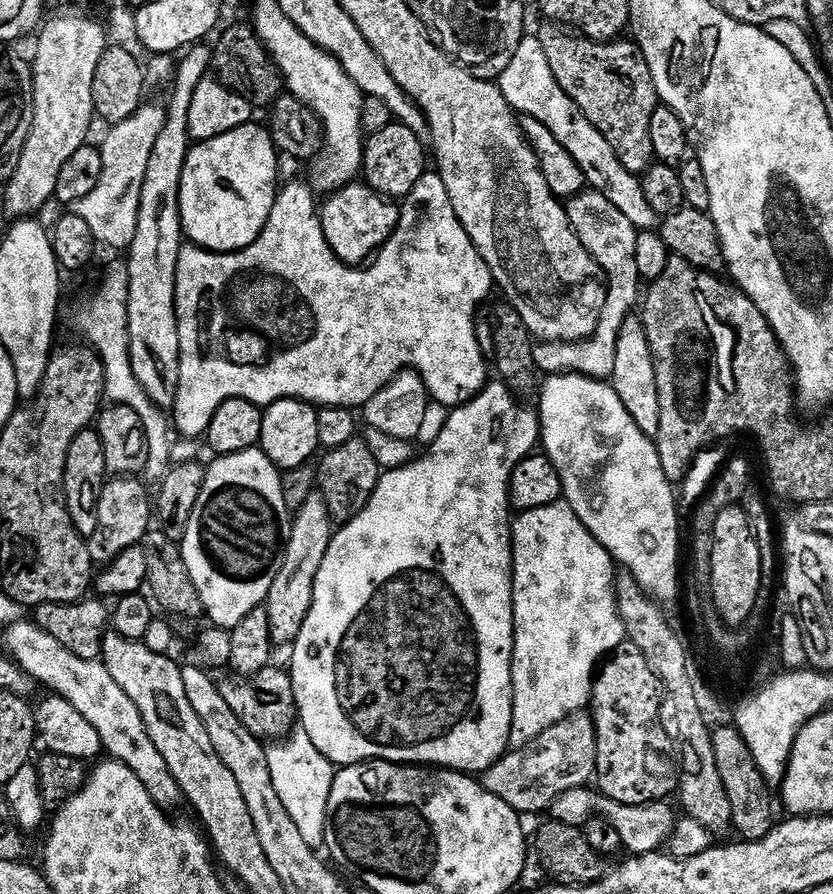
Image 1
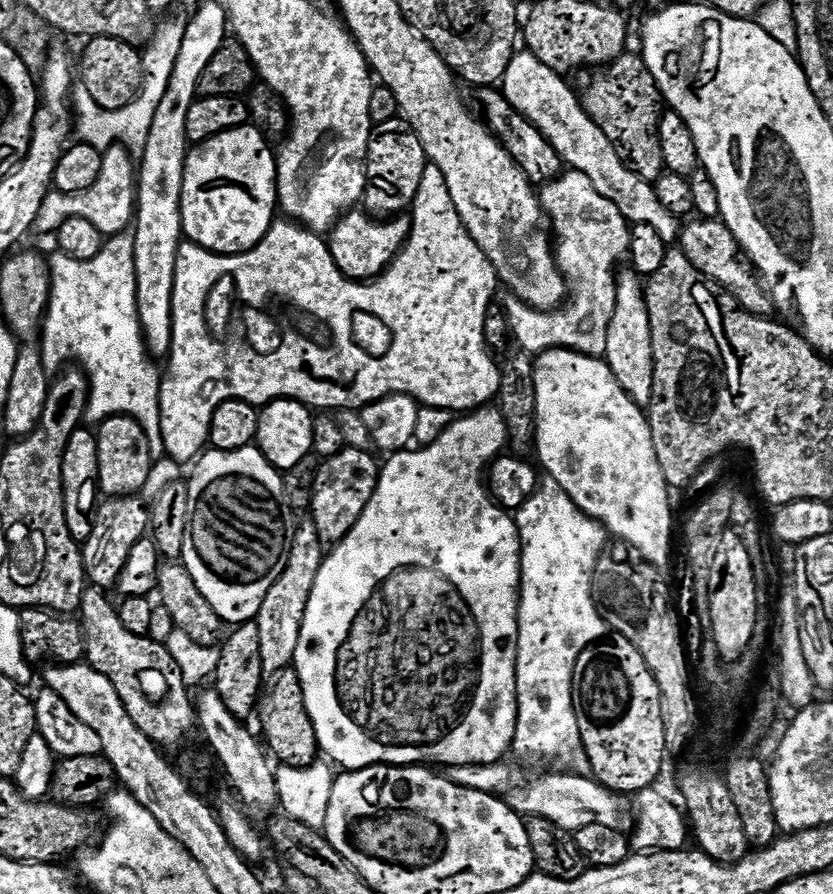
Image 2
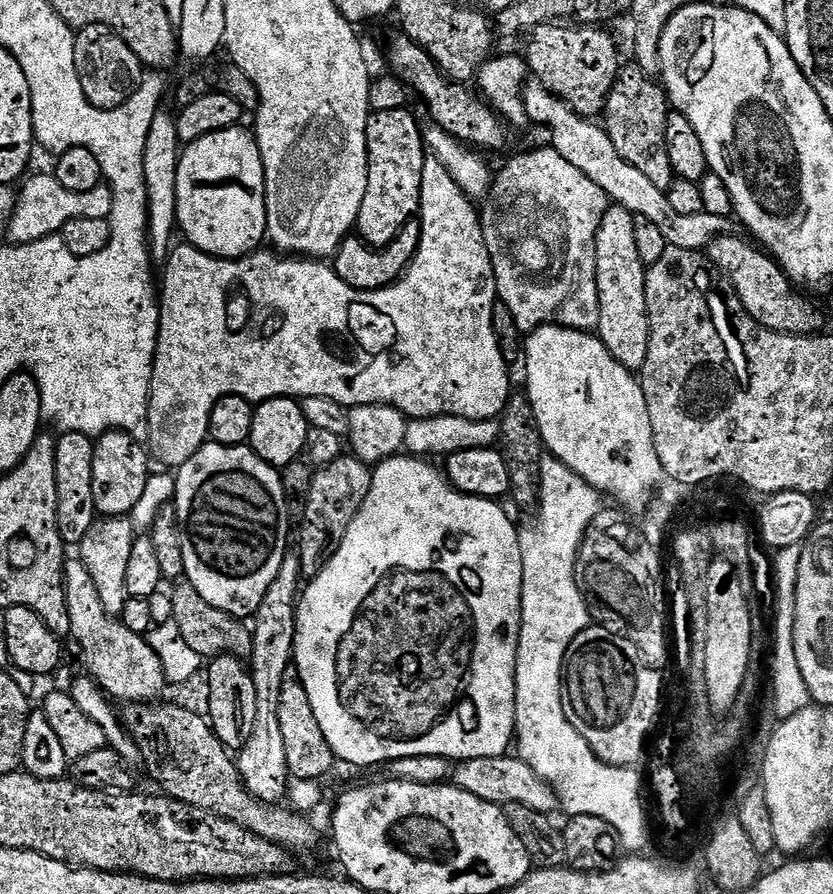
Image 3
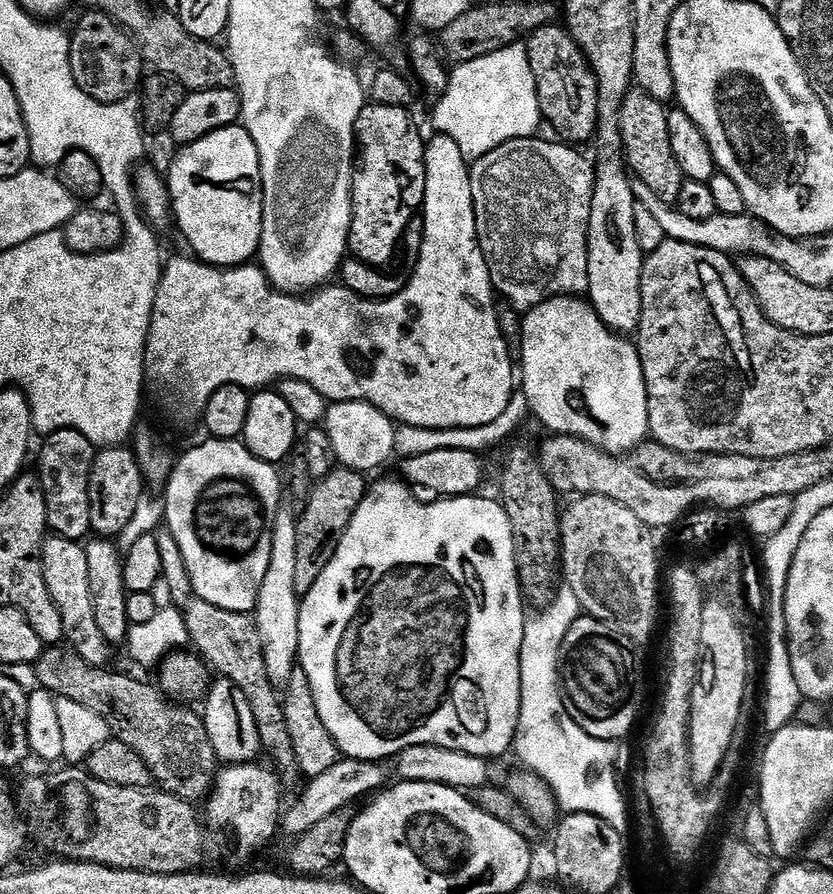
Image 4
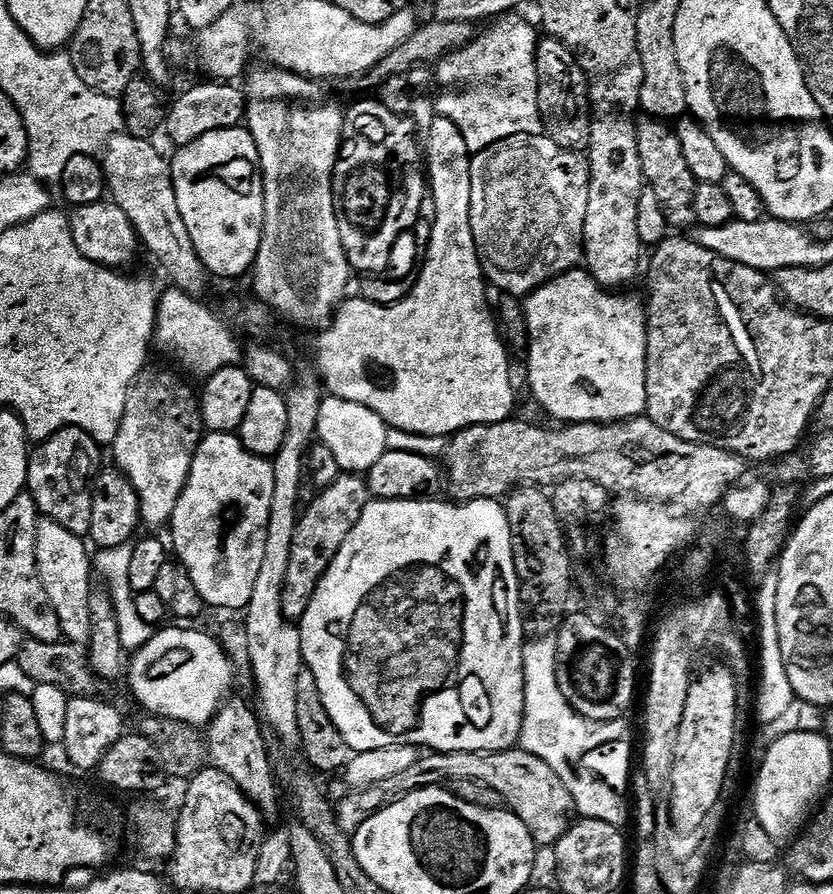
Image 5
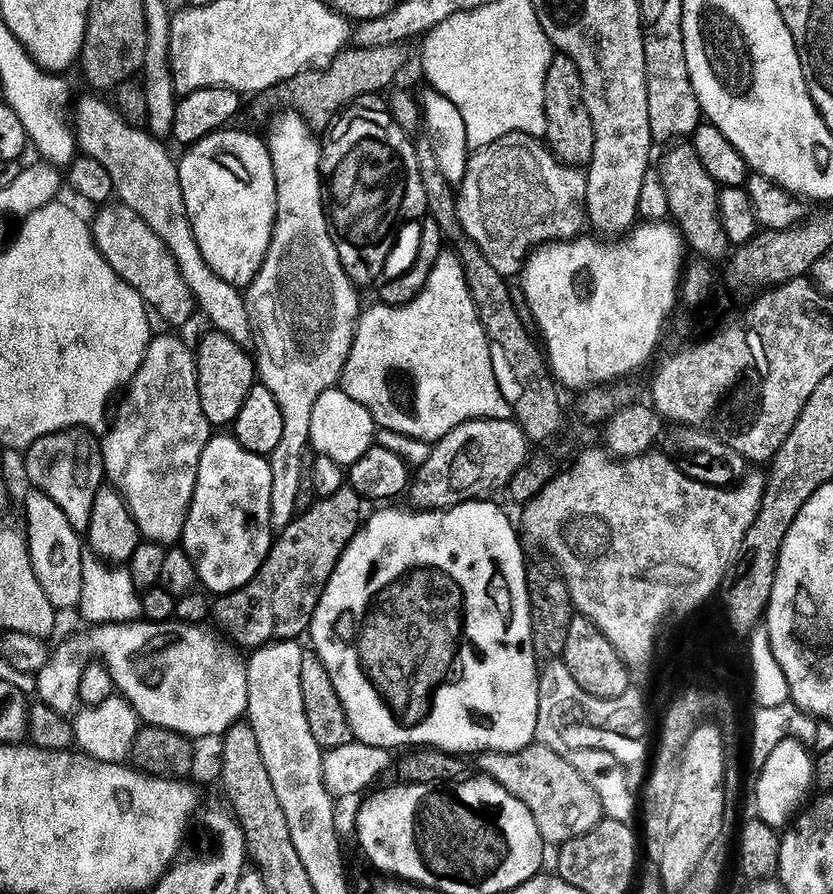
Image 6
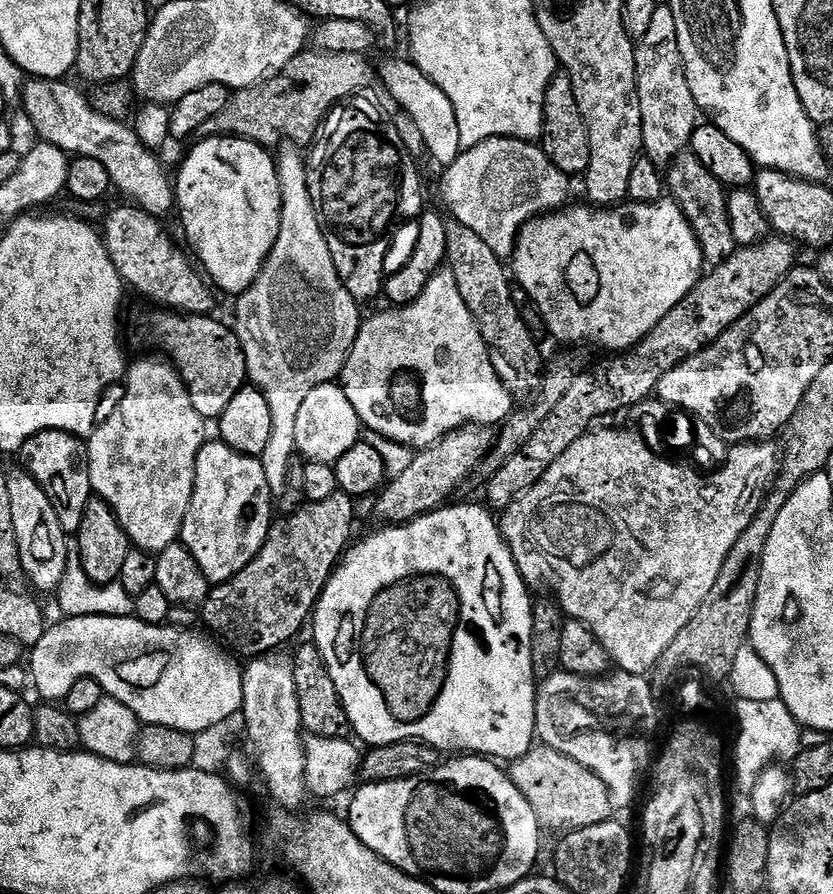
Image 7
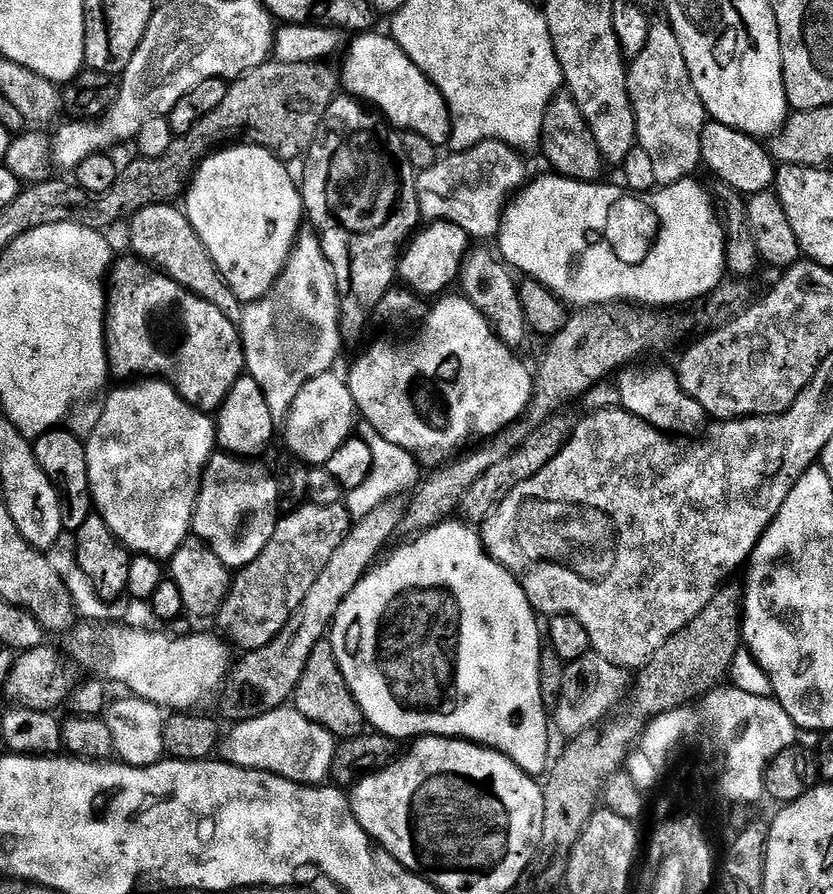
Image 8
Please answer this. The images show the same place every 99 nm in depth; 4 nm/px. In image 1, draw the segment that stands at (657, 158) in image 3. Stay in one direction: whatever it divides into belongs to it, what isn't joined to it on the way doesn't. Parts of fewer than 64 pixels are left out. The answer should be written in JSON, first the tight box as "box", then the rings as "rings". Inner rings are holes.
{"box":[534,22,658,174],"rings":[[[544,22],[541,25],[534,40],[545,52],[546,60],[554,72],[554,78],[557,79],[558,85],[577,103],[582,114],[594,124],[599,134],[602,134],[603,138],[610,142],[614,154],[618,154],[618,162],[622,162],[622,166],[626,170],[643,174],[654,162],[654,142],[650,138],[650,118],[654,118],[658,97],[654,78],[650,74],[650,66],[646,62],[642,50],[628,38],[601,42],[590,40],[583,34],[573,34],[551,22]]]}

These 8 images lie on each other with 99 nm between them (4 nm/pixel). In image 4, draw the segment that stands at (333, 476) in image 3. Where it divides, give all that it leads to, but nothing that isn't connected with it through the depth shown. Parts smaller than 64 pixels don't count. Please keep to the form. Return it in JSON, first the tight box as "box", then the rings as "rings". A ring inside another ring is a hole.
{"box":[294,466,370,597],"rings":[[[337,466],[326,478],[315,481],[311,485],[312,493],[308,496],[308,505],[304,513],[299,513],[296,529],[298,530],[298,567],[294,573],[294,586],[299,597],[309,592],[318,582],[322,570],[330,566],[330,558],[338,550],[338,542],[342,542],[342,534],[350,526],[362,498],[368,493],[370,484],[365,473],[356,472],[352,468]]]}

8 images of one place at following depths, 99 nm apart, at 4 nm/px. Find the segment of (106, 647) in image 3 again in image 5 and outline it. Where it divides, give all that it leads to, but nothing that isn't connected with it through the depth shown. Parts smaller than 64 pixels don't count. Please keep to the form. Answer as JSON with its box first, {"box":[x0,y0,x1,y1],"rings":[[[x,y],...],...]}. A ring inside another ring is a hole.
{"box":[36,518,94,646],"rings":[[[44,518],[36,525],[36,565],[46,598],[50,598],[54,614],[58,614],[63,639],[81,646],[87,645],[92,633],[88,594],[94,587],[94,564],[90,554],[88,558],[87,547],[89,545],[81,537],[70,534],[70,530],[58,526],[58,522]]]}

